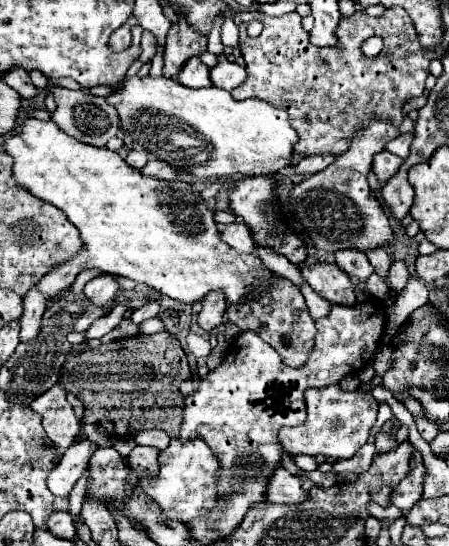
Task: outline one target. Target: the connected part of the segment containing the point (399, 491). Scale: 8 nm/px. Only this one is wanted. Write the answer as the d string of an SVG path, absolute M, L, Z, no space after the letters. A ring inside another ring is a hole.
M414 449L410 455L410 471L392 493L392 505L396 505L402 511L408 511L414 503L418 503L418 499L422 497L422 479L424 479L422 453Z

